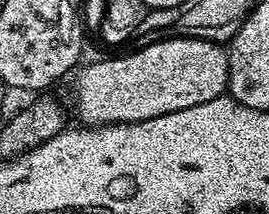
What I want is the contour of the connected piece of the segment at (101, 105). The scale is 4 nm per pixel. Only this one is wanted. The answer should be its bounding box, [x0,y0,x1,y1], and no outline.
[72,36,229,126]

